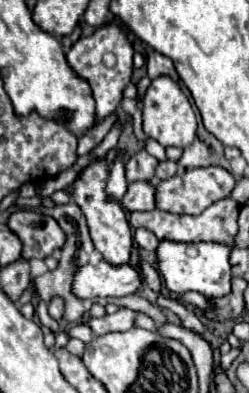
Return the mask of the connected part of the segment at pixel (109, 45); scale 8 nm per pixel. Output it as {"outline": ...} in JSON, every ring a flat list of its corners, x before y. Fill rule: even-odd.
{"outline":[[116,25,100,27,94,35,78,39,72,45,72,49,68,51,68,55,66,55,68,63,92,87,92,95,96,99,96,123,100,123,106,115,110,115,112,111,116,111,120,107,122,89,128,85,128,81,132,77,132,55,134,55,132,45,128,43,126,35],[104,53,114,53,116,55,116,65,114,67,106,67,104,65,104,61,102,61]]}

